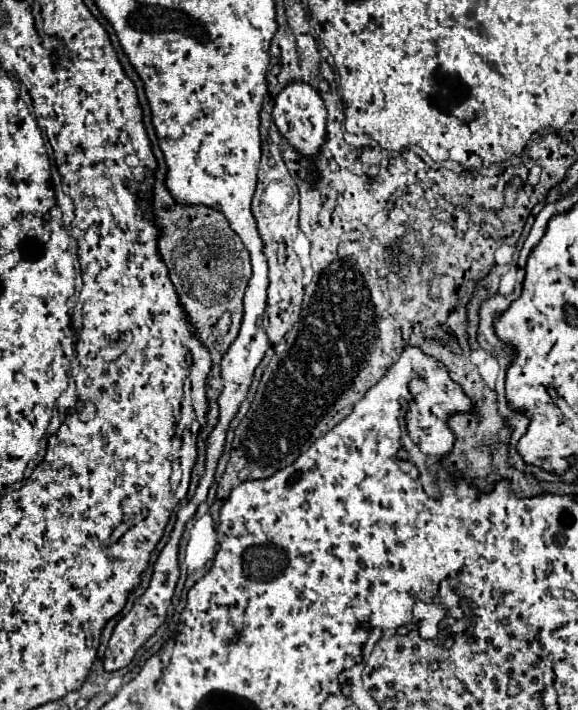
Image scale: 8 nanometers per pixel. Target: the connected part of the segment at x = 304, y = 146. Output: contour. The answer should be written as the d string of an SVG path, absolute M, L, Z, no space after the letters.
M290 83L278 97L272 111L272 119L280 131L280 135L302 155L308 159L316 159L320 155L320 147L326 141L326 108L318 91L314 91L308 83Z

